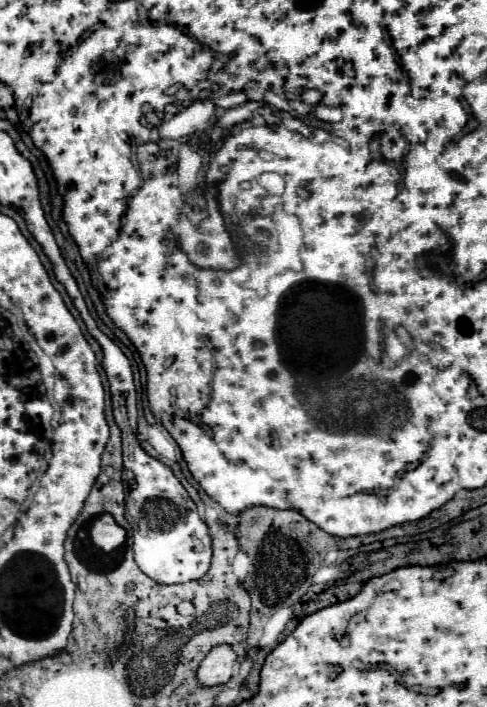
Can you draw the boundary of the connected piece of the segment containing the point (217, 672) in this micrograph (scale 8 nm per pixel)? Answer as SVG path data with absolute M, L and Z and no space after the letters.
M215 646L201 662L197 670L197 680L201 686L211 688L219 684L227 684L237 666L237 656L231 646Z

